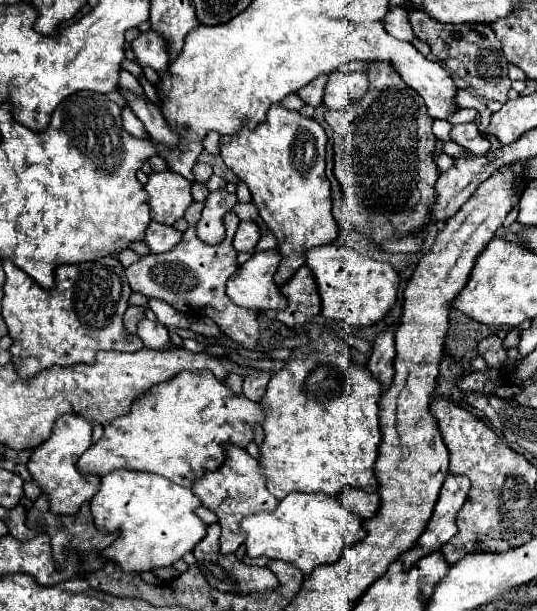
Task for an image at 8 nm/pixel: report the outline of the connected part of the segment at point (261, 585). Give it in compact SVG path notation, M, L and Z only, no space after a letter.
M214 523L214 525L208 527L208 535L194 547L196 565L202 571L202 575L206 577L206 581L214 589L230 591L230 593L238 593L238 595L266 593L266 591L278 589L278 579L276 579L276 575L268 567L252 567L252 565L246 565L246 563L238 561L234 555L222 555L218 539L220 539L220 525Z

